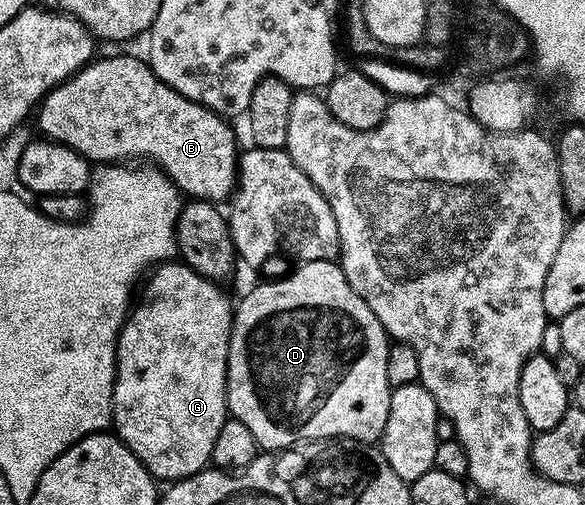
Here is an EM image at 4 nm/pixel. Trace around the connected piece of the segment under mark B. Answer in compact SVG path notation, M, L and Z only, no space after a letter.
M111 55L108 57L108 59L102 59L102 57L96 58L94 61L87 64L87 66L83 67L76 75L71 75L69 78L65 80L64 83L58 83L55 88L53 88L50 93L43 96L41 102L38 104L37 107L37 115L39 111L39 131L44 140L53 142L53 143L63 143L66 145L66 147L72 147L77 154L82 155L84 159L90 161L92 164L95 165L119 165L122 164L124 161L150 161L154 166L158 167L159 170L164 171L168 177L170 177L173 182L175 183L175 186L179 188L180 192L184 196L190 197L192 200L195 201L220 201L219 199L226 200L228 196L234 192L235 184L237 182L237 164L239 162L239 157L241 154L240 148L235 148L235 131L233 128L230 127L228 120L224 118L222 115L218 115L217 112L211 111L208 107L205 105L201 105L197 101L189 101L189 97L185 97L181 93L177 93L174 91L173 88L171 88L169 85L165 85L158 77L154 75L154 73L151 71L151 65L150 62L144 61L143 63L139 59L134 59L131 55Z

